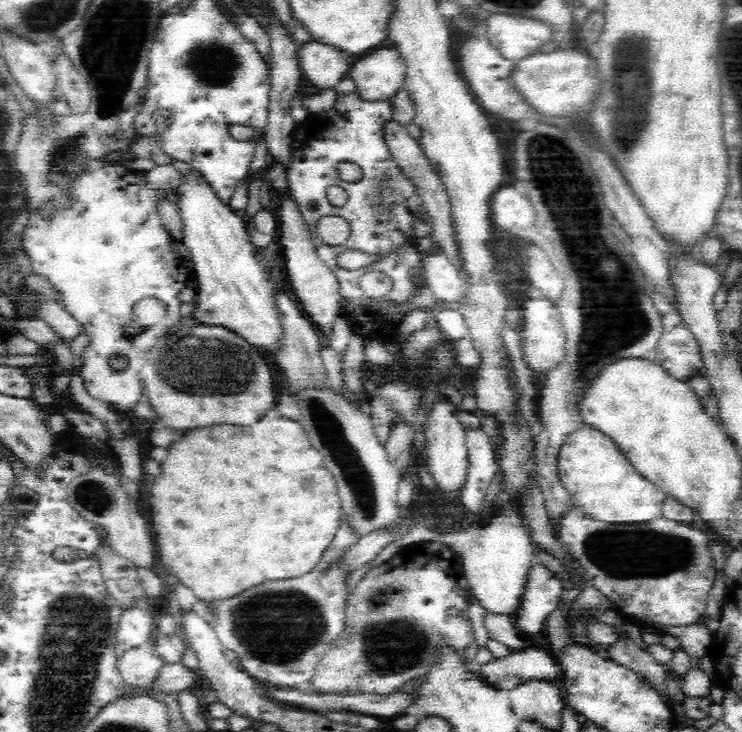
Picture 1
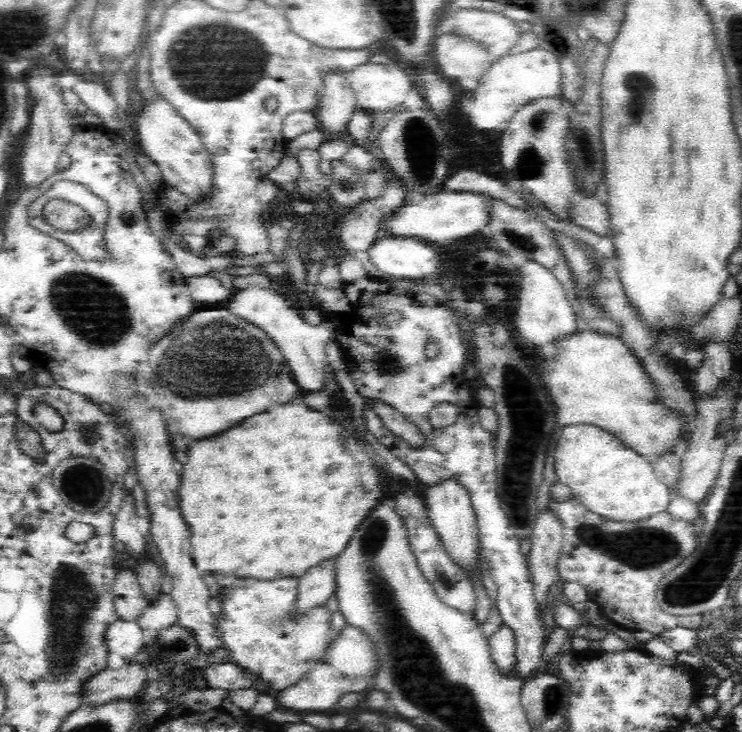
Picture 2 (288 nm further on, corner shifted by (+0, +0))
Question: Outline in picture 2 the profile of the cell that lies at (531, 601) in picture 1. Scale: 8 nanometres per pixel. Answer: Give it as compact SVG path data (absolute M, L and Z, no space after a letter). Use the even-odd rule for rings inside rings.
M502 626L498 632L494 632L488 638L488 646L492 652L492 662L496 662L496 668L500 674L510 676L516 672L516 632L508 626Z

